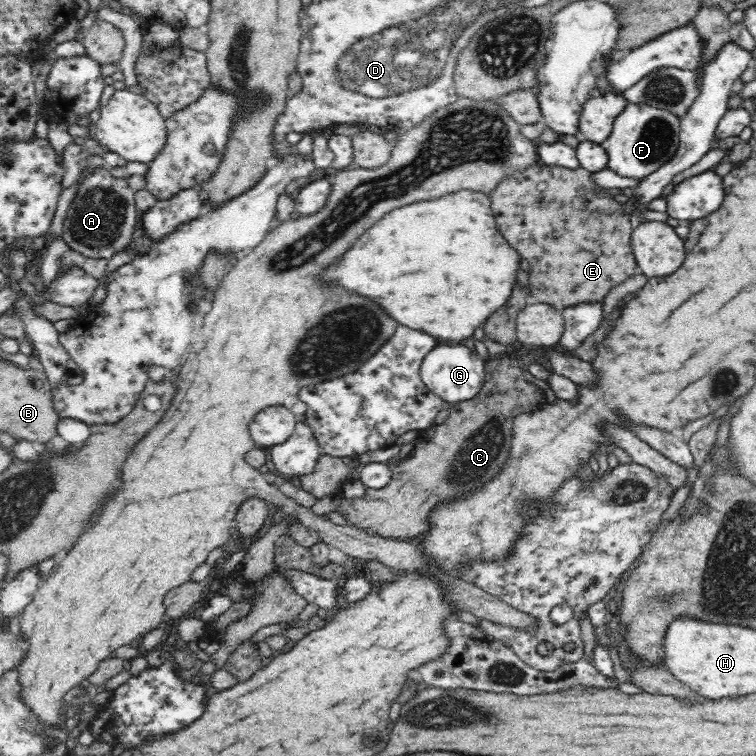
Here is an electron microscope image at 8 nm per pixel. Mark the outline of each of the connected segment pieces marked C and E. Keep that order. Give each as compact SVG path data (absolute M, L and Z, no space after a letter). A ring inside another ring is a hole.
M509 356L488 360L480 392L472 400L452 406L443 424L419 431L413 453L390 466L392 478L384 488L366 487L362 497L341 497L336 510L348 525L363 528L370 534L416 541L428 531L429 515L434 506L476 492L502 470L510 458L514 418L518 414L536 412L550 399L546 386L526 376L518 360ZM456 470L462 472L464 482L450 474Z
M538 161L502 179L490 199L498 230L530 263L532 301L551 305L560 312L586 302L603 302L611 288L639 272L630 242L635 227L632 216L625 204L604 192L604 187L592 180L592 173L582 167L572 170Z

